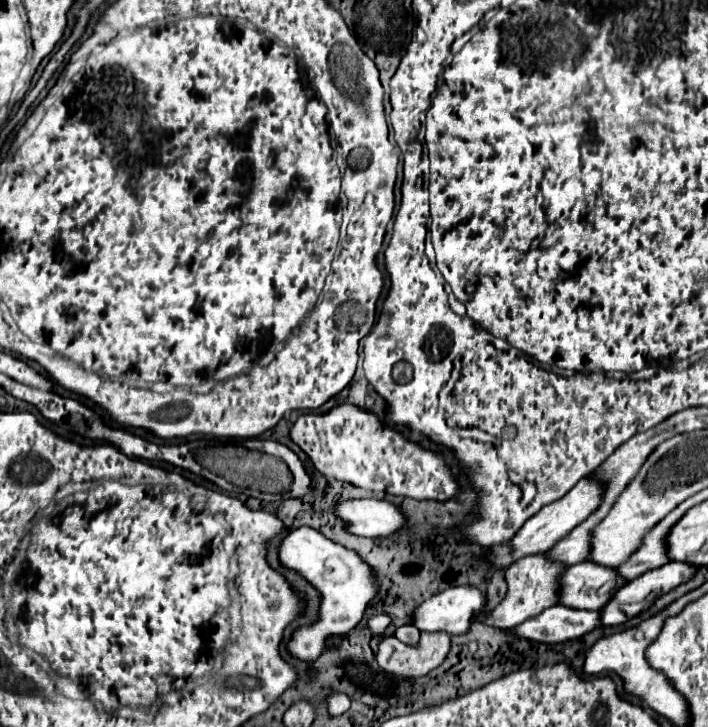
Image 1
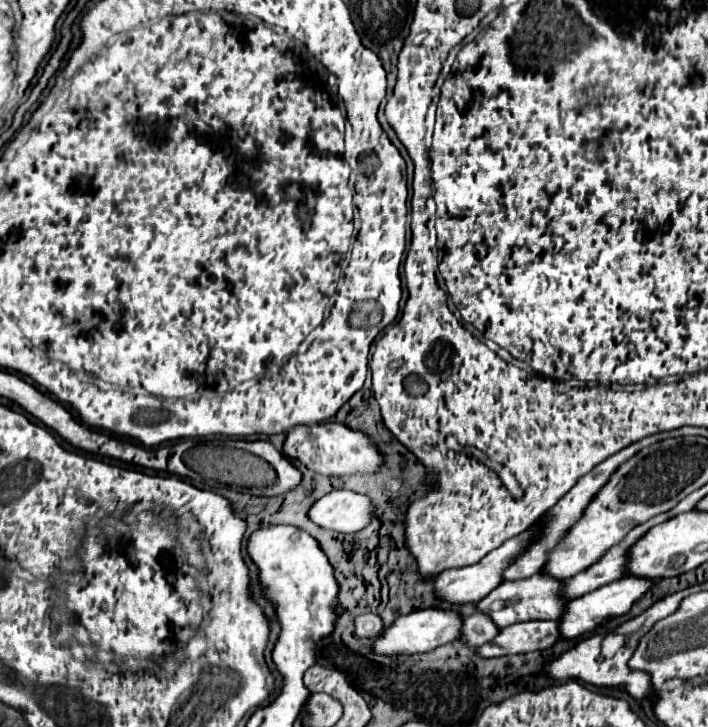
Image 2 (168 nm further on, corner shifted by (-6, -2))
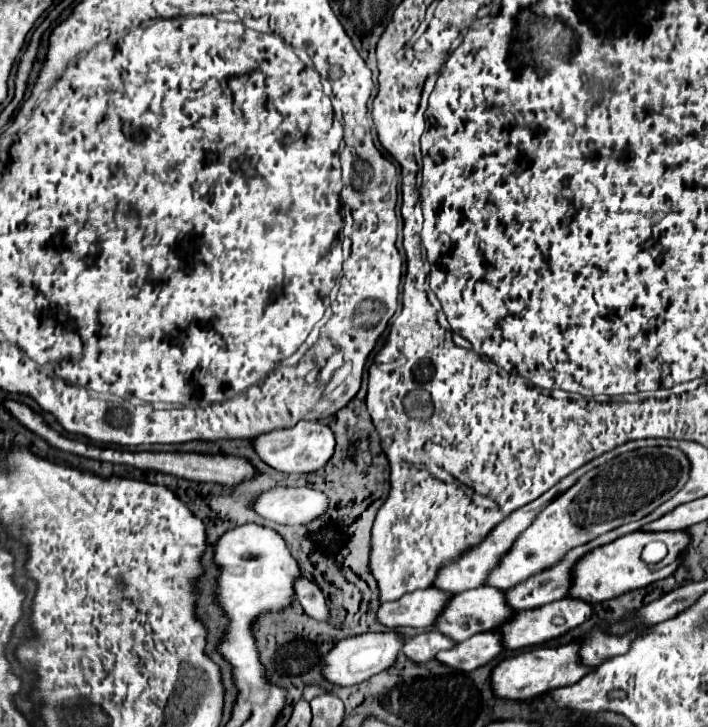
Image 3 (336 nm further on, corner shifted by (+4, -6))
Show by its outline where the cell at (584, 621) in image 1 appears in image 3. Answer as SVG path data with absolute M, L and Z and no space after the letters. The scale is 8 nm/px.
M484 631L468 641L462 641L454 645L448 651L440 651L436 655L438 661L460 669L460 671L474 671L486 663L490 663L494 657L498 657L504 651L504 643L498 631Z

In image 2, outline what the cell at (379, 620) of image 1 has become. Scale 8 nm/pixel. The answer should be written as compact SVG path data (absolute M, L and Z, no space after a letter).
M366 613L366 615L358 615L354 619L354 633L358 637L366 637L366 639L376 639L382 633L384 625L382 619L374 613Z

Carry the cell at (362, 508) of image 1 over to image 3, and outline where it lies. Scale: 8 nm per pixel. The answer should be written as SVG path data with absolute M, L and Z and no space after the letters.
M280 487L262 493L252 507L262 517L282 525L308 525L326 515L330 501L322 491L310 487Z

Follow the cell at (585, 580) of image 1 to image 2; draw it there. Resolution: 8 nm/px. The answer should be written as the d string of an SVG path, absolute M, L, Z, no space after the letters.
M538 573L538 577L528 577L522 581L502 581L498 589L490 591L482 601L476 603L476 609L480 613L488 613L492 623L502 629L522 621L558 621L564 605L566 599L562 597L560 581Z

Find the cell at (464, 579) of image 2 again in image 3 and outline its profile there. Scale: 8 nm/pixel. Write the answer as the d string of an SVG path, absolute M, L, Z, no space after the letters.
M428 587L424 591L414 591L398 601L382 603L378 611L380 623L386 627L430 627L436 623L440 613L446 609L454 595L438 587Z

